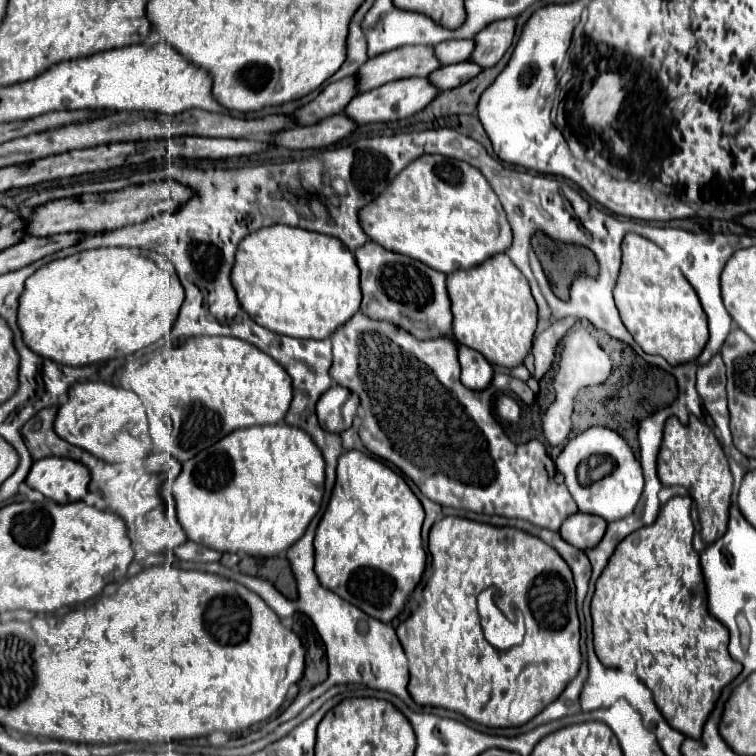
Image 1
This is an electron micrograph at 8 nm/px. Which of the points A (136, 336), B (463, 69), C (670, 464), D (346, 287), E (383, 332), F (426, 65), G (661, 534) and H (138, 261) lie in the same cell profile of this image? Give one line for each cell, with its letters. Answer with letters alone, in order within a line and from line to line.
A H
B
C
D
E
F
G

